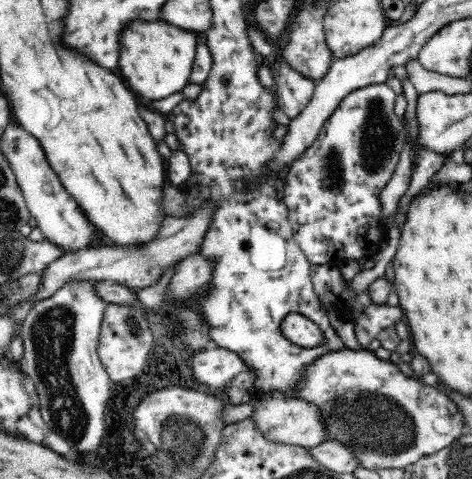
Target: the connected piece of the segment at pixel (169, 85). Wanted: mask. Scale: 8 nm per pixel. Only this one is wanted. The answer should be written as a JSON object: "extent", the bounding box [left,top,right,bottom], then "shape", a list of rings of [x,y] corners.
{"extent":[116,19,198,100],"shape":[[[137,19],[120,33],[120,58],[116,72],[134,93],[140,93],[147,99],[160,100],[182,92],[190,83],[198,45],[196,33],[164,20],[143,22]]]}

